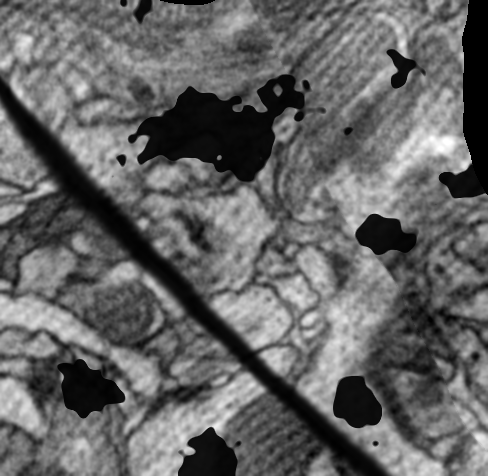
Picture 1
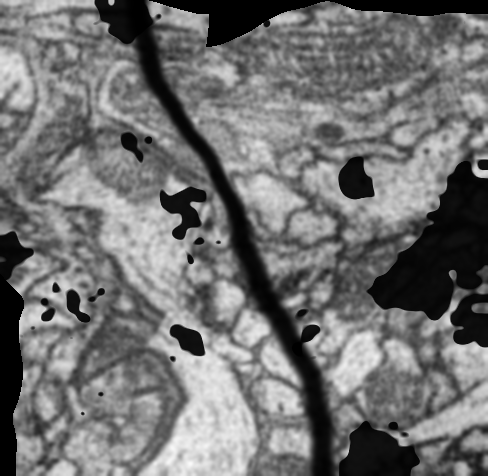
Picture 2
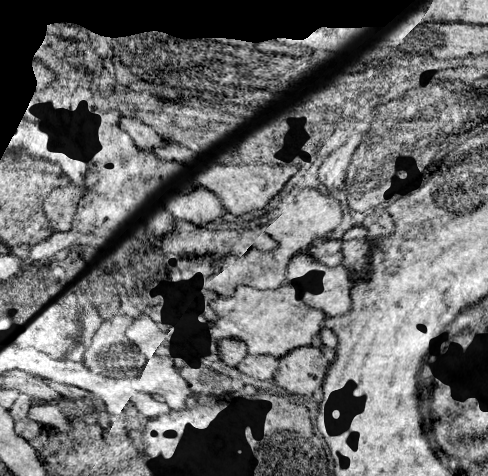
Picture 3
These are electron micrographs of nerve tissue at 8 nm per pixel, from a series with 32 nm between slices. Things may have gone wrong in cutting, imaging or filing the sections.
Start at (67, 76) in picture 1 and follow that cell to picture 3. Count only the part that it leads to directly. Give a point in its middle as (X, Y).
(145, 138)

